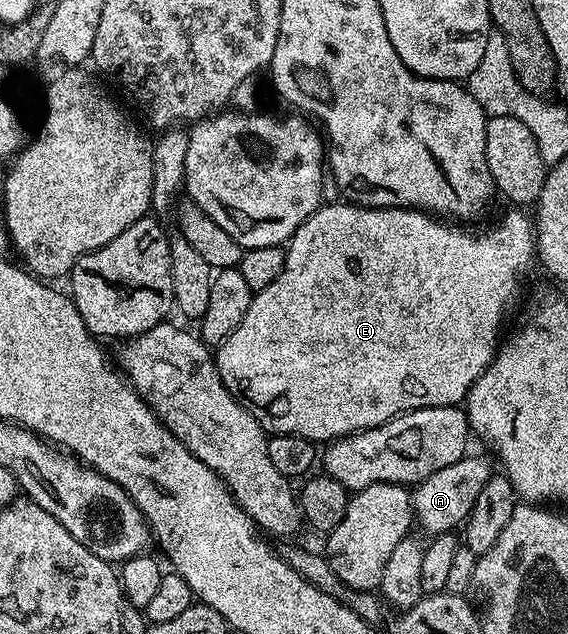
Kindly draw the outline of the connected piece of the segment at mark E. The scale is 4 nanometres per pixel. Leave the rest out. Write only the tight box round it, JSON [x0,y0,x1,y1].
[214,201,537,445]

